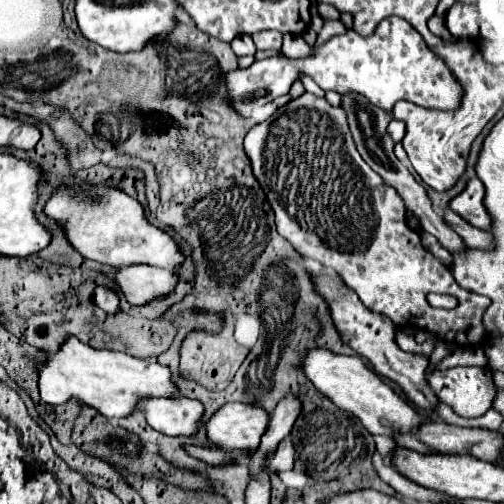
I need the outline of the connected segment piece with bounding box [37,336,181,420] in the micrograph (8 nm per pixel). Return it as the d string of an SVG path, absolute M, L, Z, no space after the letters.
M69 336L59 352L51 354L39 368L41 400L47 404L63 404L69 398L85 402L105 418L125 418L139 410L143 398L177 398L181 396L171 380L171 370L157 360L141 360L123 352L97 350Z

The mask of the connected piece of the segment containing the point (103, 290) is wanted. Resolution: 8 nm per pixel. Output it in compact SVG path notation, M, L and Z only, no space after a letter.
M97 286L95 288L95 302L109 314L115 314L119 308L119 294L111 286Z

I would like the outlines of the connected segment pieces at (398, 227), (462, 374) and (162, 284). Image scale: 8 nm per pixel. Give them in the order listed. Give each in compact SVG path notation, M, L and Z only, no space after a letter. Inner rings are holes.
M305 92L301 98L291 100L287 106L279 108L279 110L275 112L275 116L271 116L271 120L265 120L265 122L253 126L253 128L247 132L247 136L245 136L245 152L249 154L249 160L253 162L253 174L257 176L261 188L265 190L265 194L267 194L267 198L269 198L269 204L273 206L273 212L275 212L275 216L277 216L277 230L279 230L279 234L281 234L283 238L287 238L287 240L291 242L291 246L293 246L301 256L305 256L305 258L309 258L309 260L315 260L315 262L321 262L323 266L333 268L333 270L343 278L343 282L359 296L359 300L361 300L371 312L377 312L377 314L383 314L383 316L391 318L393 324L399 326L399 328L411 326L411 328L427 330L427 332L439 336L443 342L449 342L449 344L457 344L457 346L481 346L481 344L485 342L487 332L485 332L485 326L483 326L483 314L485 314L485 310L487 310L489 304L491 304L489 298L479 296L479 294L473 294L473 292L457 286L451 270L445 268L445 266L421 244L419 232L411 230L411 228L407 226L407 220L403 220L403 218L405 218L405 204L403 204L401 196L397 194L397 190L391 188L391 186L387 186L387 184L383 182L383 178L381 178L377 172L373 172L373 170L369 168L369 164L367 164L367 162L361 158L361 154L357 152L355 142L353 142L351 132L349 132L349 126L347 126L347 116L345 116L345 112L343 112L341 108L333 108L325 98L317 98L317 96L309 94L309 92ZM429 292L457 296L457 298L459 298L459 306L457 306L455 310L433 308L433 306L429 306L429 302L427 302L427 294L429 294Z
M467 366L467 368L447 368L435 370L429 376L429 386L435 390L439 402L451 406L457 416L463 418L479 418L487 410L493 408L493 398L497 394L497 386L493 384L493 372L487 366Z
M125 266L119 268L113 278L133 306L145 306L149 302L167 298L179 282L177 272L153 266Z

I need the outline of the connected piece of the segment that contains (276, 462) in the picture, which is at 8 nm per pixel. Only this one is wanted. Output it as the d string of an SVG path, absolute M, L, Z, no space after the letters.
M287 438L279 444L277 452L269 458L269 468L281 472L281 470L291 470L293 464L295 464L295 444Z

